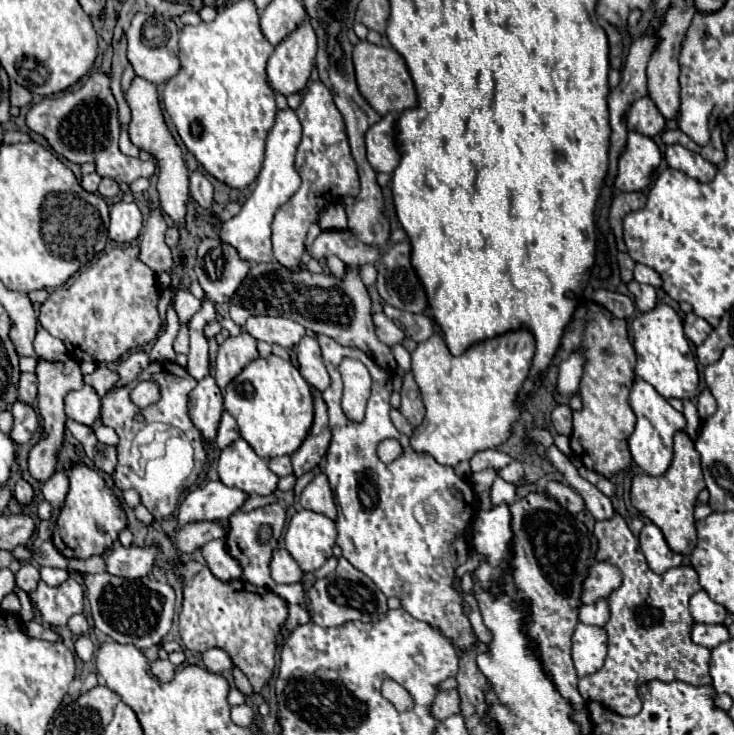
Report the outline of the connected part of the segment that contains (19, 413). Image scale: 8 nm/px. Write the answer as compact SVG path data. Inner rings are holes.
M14 402L12 406L12 418L14 418L14 424L12 424L12 430L10 430L10 438L14 444L26 444L32 434L36 432L38 428L38 418L36 418L36 410L28 404L22 404L22 402Z

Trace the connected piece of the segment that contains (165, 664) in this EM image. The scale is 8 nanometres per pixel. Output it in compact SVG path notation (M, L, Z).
M154 660L154 662L150 662L150 670L152 670L152 674L160 680L160 682L168 682L172 676L174 676L174 666L172 666L172 662L170 660Z

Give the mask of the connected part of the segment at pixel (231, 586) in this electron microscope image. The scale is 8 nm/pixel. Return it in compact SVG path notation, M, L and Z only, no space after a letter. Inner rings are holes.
M188 562L182 566L184 602L178 618L180 636L188 650L222 648L230 654L234 666L250 680L254 692L270 680L276 666L276 640L282 634L282 626L288 620L286 602L266 588L248 588L244 580L222 582L208 566Z

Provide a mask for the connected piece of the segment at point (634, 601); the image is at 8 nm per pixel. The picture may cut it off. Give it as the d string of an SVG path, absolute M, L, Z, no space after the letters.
M618 514L610 520L596 522L594 534L598 536L596 558L618 566L622 572L622 584L608 596L610 620L604 626L608 632L608 654L604 666L578 682L582 698L600 700L613 712L634 716L642 708L640 686L644 682L682 680L694 686L710 684L710 650L696 646L690 638L694 622L688 602L694 592L702 590L696 570L692 566L676 566L666 574L654 574L646 564L638 538Z

